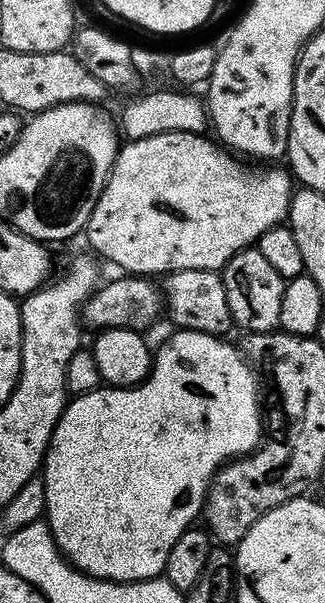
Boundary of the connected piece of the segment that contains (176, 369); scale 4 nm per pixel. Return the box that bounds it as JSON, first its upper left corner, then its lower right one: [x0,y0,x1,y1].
[41,330,265,584]

